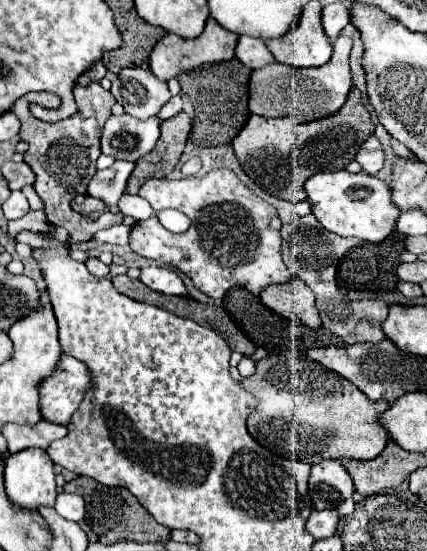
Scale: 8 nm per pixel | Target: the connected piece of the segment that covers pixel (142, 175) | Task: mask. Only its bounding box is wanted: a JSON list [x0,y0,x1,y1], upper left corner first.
[127,112,191,194]

